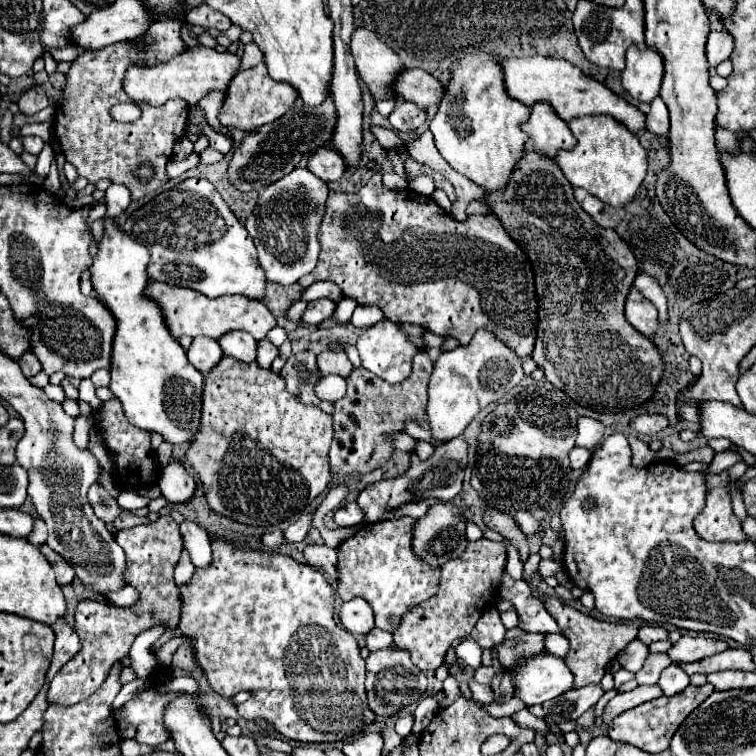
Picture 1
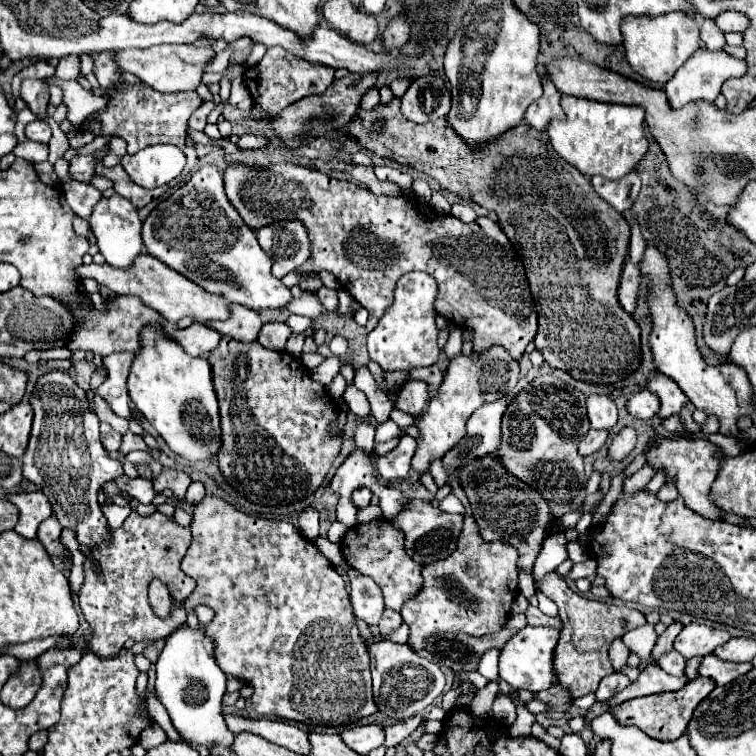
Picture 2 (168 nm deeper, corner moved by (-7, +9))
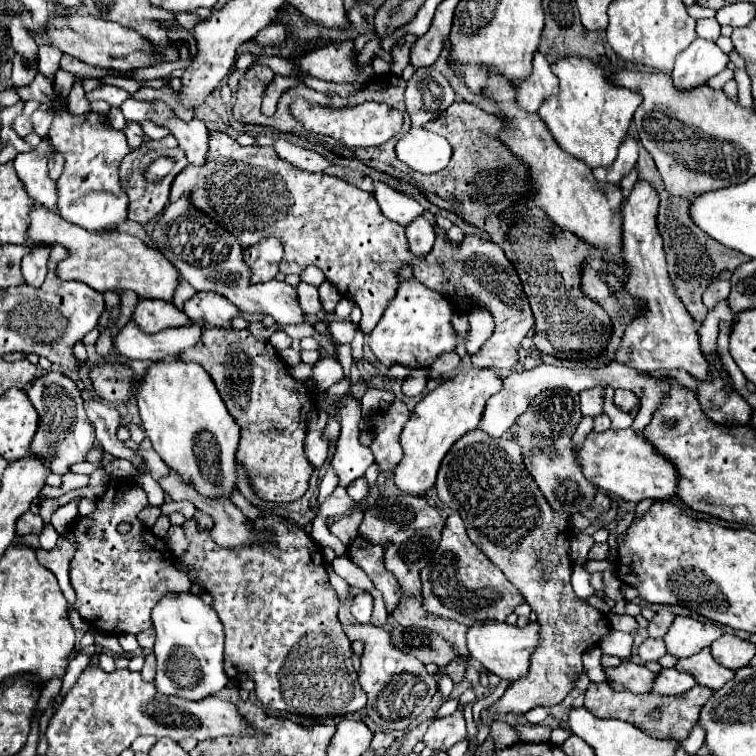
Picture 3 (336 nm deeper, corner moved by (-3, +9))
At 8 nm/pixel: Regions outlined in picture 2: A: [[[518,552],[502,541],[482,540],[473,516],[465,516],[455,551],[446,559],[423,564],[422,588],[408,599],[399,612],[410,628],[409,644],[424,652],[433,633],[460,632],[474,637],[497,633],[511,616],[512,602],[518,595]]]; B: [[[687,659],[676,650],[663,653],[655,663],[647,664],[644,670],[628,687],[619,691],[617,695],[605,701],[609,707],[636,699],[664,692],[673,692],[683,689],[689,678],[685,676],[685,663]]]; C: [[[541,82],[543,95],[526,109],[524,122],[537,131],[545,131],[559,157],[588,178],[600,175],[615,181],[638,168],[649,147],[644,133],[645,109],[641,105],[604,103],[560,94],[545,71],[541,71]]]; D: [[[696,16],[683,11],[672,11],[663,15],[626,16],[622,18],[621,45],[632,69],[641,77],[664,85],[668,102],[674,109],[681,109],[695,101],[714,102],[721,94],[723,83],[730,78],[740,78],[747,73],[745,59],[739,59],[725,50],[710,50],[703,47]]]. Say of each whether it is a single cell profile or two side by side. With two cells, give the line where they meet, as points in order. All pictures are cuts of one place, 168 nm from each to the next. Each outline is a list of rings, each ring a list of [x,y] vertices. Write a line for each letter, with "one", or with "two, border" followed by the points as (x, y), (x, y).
A: one
B: two, border (655, 663), (670, 674), (684, 676)
C: two, border (561, 94), (560, 105), (564, 116), (554, 117), (545, 126), (546, 131)
D: two, border (702, 47), (698, 48), (663, 84)

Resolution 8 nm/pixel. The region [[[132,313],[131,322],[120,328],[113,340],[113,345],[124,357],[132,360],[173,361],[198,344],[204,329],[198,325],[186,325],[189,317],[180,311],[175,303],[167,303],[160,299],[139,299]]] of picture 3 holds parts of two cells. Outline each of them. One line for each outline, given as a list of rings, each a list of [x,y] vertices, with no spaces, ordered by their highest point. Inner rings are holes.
[[[139,299],[132,313],[131,322],[135,323],[143,333],[154,334],[163,329],[182,327],[189,321],[185,312],[180,311],[175,303],[167,303],[160,299]]]
[[[129,322],[120,328],[113,345],[127,359],[173,361],[186,349],[197,345],[203,331],[198,325],[184,325],[146,334]]]

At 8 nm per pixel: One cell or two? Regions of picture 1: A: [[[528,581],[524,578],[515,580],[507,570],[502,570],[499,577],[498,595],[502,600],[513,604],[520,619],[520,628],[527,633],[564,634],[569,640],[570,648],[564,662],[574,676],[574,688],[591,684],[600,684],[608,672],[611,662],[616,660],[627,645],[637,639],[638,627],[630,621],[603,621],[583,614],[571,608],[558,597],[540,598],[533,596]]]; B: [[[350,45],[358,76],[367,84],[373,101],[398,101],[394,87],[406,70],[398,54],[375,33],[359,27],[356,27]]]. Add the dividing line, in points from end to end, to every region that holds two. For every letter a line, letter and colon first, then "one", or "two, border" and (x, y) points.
A: two, border (544, 599), (545, 609), (563, 633)
B: one

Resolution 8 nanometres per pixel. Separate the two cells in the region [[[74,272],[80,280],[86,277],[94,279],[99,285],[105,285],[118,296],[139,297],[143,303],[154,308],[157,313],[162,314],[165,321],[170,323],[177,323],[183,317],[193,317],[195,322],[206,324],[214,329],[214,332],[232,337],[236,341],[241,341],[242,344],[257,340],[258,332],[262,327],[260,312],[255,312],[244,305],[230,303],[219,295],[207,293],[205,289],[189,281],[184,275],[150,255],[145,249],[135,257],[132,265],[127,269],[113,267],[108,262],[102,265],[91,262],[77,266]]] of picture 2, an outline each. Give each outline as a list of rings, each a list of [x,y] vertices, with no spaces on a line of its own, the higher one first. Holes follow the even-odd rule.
[[[145,249],[135,257],[132,265],[127,269],[113,267],[108,262],[102,265],[91,262],[77,266],[74,272],[80,280],[86,277],[94,279],[99,285],[105,285],[118,296],[139,297],[143,303],[154,308],[157,313],[162,314],[165,321],[170,323],[177,323],[183,317],[193,317],[195,322],[201,324],[205,324],[208,320],[225,320],[230,317],[228,307],[231,303],[227,299],[207,293],[205,289],[189,281],[184,275],[150,255]]]
[[[231,303],[228,309],[230,317],[225,320],[208,320],[205,324],[214,329],[214,332],[232,337],[236,341],[241,341],[242,344],[257,340],[258,332],[262,327],[260,312],[237,303]]]

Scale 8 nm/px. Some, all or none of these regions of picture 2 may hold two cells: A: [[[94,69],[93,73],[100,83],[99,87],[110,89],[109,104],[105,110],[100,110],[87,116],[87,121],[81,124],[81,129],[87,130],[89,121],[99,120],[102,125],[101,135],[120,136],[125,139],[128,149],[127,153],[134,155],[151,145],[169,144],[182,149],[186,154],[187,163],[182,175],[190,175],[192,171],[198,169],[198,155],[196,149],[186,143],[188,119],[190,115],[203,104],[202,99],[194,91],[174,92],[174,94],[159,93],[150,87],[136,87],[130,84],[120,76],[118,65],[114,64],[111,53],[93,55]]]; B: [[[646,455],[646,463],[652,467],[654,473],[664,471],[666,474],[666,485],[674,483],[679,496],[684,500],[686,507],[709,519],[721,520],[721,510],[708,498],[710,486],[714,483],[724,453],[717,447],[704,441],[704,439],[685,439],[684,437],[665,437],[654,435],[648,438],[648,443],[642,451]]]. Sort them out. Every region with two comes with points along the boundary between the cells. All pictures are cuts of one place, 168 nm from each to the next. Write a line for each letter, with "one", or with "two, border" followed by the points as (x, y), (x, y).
A: one
B: one

